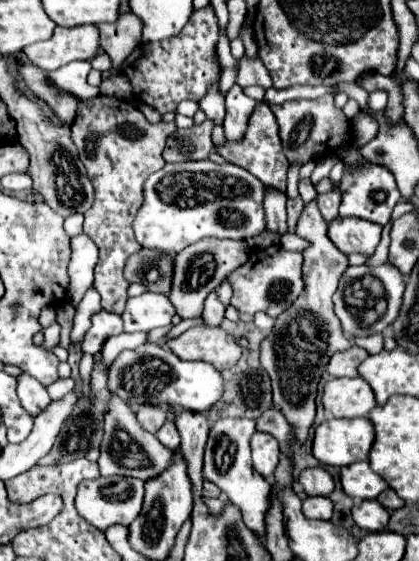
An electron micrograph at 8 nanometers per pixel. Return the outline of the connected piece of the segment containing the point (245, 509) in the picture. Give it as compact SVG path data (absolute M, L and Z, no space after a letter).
M219 419L209 433L209 441L205 447L203 477L221 489L227 501L241 511L243 523L249 527L249 531L261 541L261 545L265 545L267 537L265 517L271 507L273 487L259 473L253 473L251 451L249 451L249 439L253 433L255 433L253 419Z

